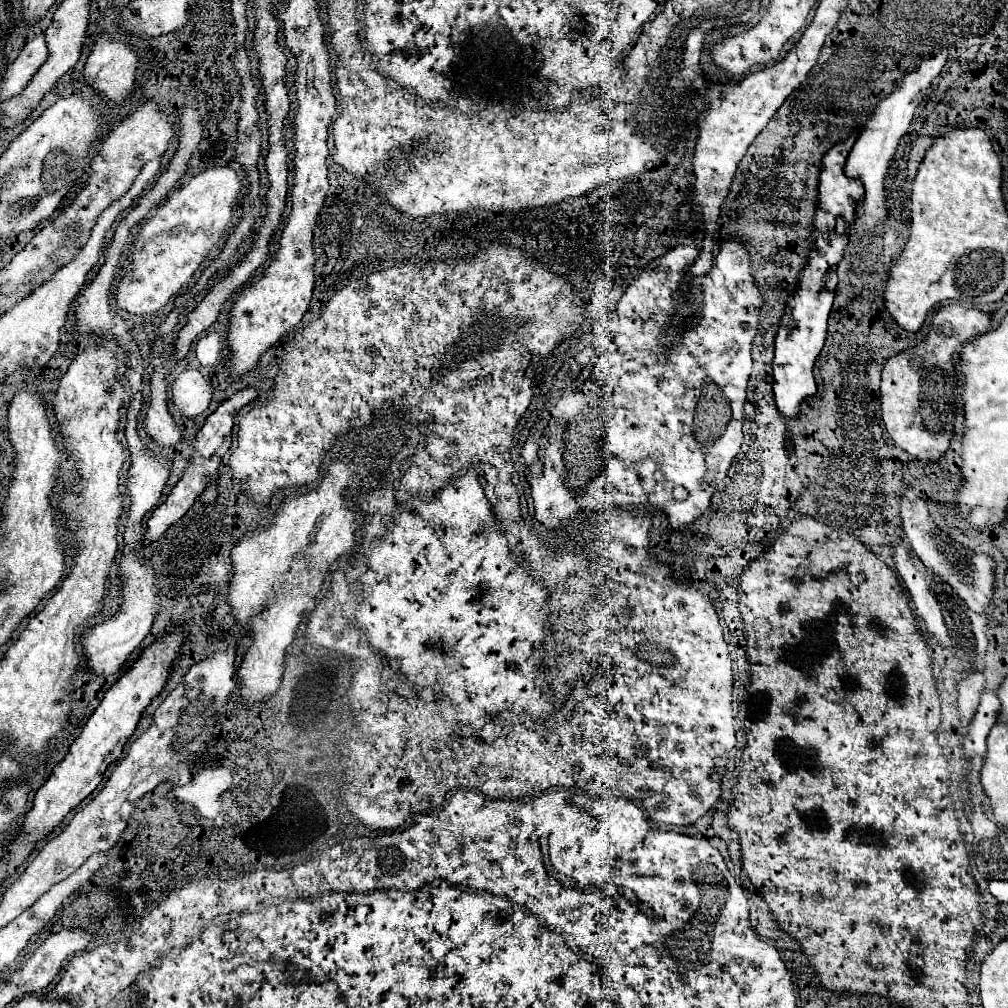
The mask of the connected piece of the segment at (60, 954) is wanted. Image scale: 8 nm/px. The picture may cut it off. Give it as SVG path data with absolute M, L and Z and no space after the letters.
M62 930L58 934L52 934L36 952L32 958L26 960L20 974L32 976L32 992L38 992L46 988L62 970L62 962L70 956L82 952L90 944L90 934L84 930Z

